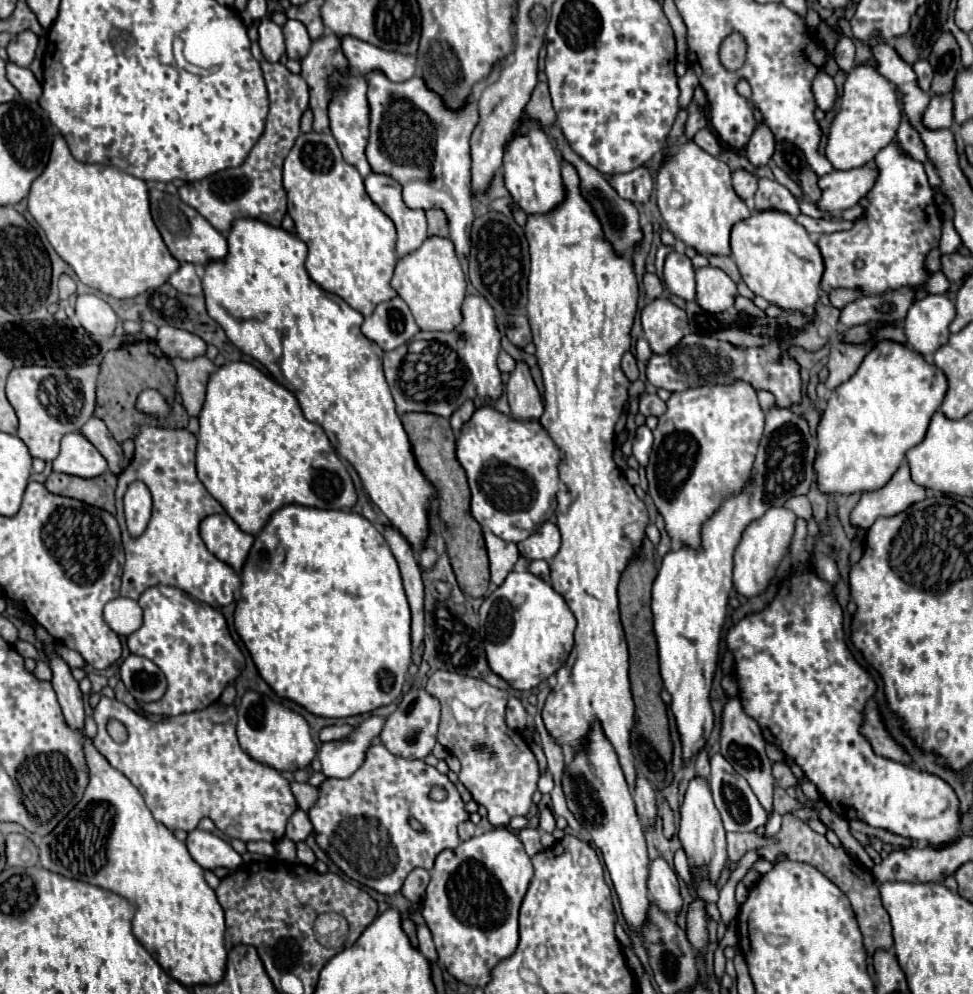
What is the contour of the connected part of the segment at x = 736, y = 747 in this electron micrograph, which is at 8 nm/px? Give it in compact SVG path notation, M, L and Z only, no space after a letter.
M727 698L725 706L723 706L723 714L721 714L721 738L719 738L719 752L721 756L735 768L737 774L741 774L749 786L755 790L759 802L763 804L763 808L767 812L771 812L771 802L773 802L773 786L775 780L771 776L771 762L765 754L765 740L763 734L757 726L757 722L753 722L753 718L749 718L743 708L741 702L737 698Z

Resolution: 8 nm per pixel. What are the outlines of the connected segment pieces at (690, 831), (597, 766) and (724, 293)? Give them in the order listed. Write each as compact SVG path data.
M693 778L687 788L687 794L685 794L685 800L681 806L679 842L687 854L689 866L705 870L707 880L711 880L711 884L715 884L725 868L725 862L727 862L727 842L725 842L725 830L721 824L721 816L713 804L709 784L703 778Z
M593 724L589 748L581 750L565 770L563 788L569 810L581 820L583 828L591 834L593 844L603 854L627 926L639 936L639 928L643 928L643 920L647 920L647 904L651 904L647 896L647 868L651 860L647 856L645 832L637 818L617 754L611 742L603 736L599 724Z
M713 266L699 268L695 272L695 280L697 280L697 304L703 310L719 314L733 306L737 286L723 270Z

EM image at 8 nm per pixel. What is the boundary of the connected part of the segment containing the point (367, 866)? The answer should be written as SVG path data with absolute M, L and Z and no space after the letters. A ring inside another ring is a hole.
M383 744L371 746L367 752L367 758L363 766L349 778L337 780L327 778L319 786L319 798L307 812L311 824L313 824L313 836L319 848L355 882L369 886L381 894L397 894L403 886L403 880L413 868L425 868L431 870L435 856L441 850L455 848L461 844L459 840L459 824L469 820L469 812L465 810L465 804L455 788L455 784L445 776L439 774L437 768L427 766L423 760L407 760L401 756L391 754ZM433 786L447 788L447 800L433 802L429 800L429 790ZM413 816L421 822L423 830L413 830L407 822L407 818Z

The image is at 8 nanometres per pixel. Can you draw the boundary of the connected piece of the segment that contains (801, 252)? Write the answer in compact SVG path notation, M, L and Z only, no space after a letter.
M769 210L757 212L751 218L737 222L731 230L731 252L743 282L753 294L783 310L803 312L805 316L815 312L821 278L825 272L823 256L819 246L809 238L807 230L799 226L789 214Z

